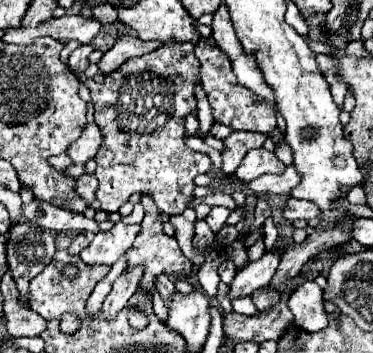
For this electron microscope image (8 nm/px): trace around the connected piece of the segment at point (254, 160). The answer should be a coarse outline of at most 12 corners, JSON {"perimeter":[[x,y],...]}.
{"perimeter":[[265,148],[249,150],[235,170],[243,182],[281,174],[285,164]]}

